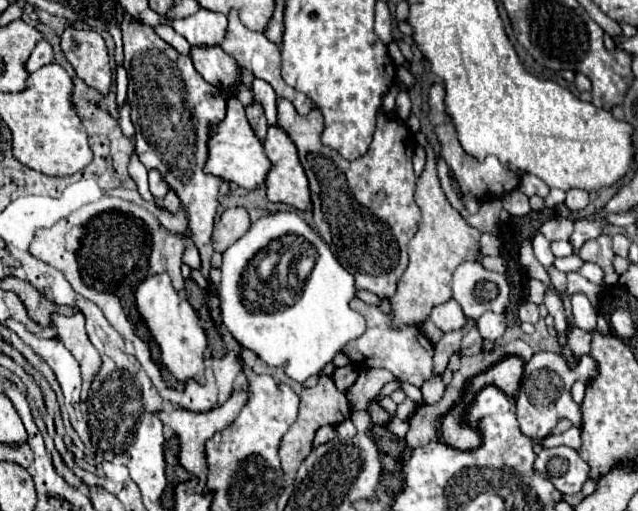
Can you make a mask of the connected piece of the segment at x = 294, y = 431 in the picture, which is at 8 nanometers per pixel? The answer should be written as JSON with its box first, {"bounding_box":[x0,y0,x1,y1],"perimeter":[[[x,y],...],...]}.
{"bounding_box":[252,358,350,480],"perimeter":[[[258,358],[258,360],[254,362],[252,370],[254,370],[256,374],[268,374],[268,376],[272,376],[278,384],[288,384],[288,386],[300,396],[300,416],[298,416],[298,420],[292,424],[290,432],[284,436],[282,448],[280,448],[280,458],[282,458],[284,474],[294,480],[294,478],[296,478],[296,472],[298,472],[298,468],[300,468],[300,464],[302,464],[302,460],[312,452],[312,440],[314,440],[316,430],[318,430],[320,426],[326,426],[326,424],[338,426],[342,420],[346,420],[346,418],[350,416],[350,404],[348,404],[348,400],[346,400],[346,394],[340,392],[340,390],[336,390],[332,376],[320,374],[316,386],[306,388],[304,384],[294,382],[292,378],[288,378],[286,372],[284,372],[284,366],[274,368],[274,366],[264,364],[264,362]]]}

